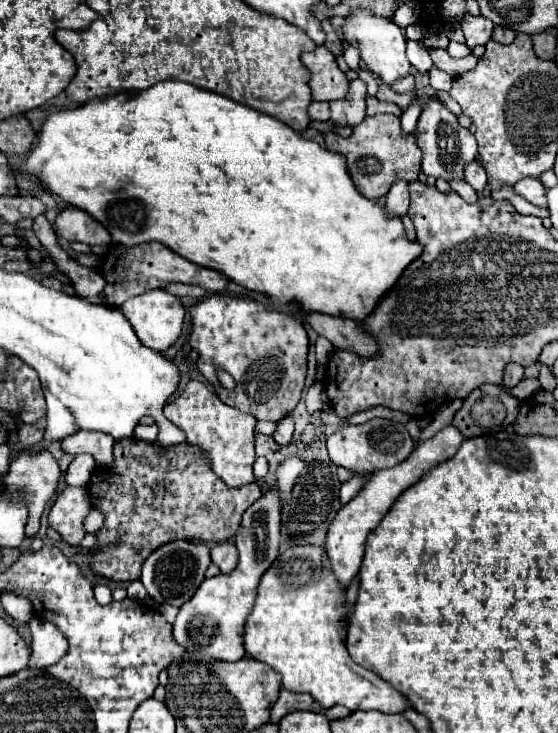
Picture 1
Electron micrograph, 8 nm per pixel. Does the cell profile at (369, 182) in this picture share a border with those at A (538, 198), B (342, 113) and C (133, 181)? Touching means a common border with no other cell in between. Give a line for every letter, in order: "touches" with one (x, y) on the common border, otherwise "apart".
A: apart
B: touches (359, 123)
C: touches (349, 175)

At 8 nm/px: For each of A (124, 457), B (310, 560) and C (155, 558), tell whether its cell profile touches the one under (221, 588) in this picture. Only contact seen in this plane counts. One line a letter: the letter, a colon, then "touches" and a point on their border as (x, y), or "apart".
A: touches (242, 514)
B: touches (253, 601)
C: touches (193, 593)

